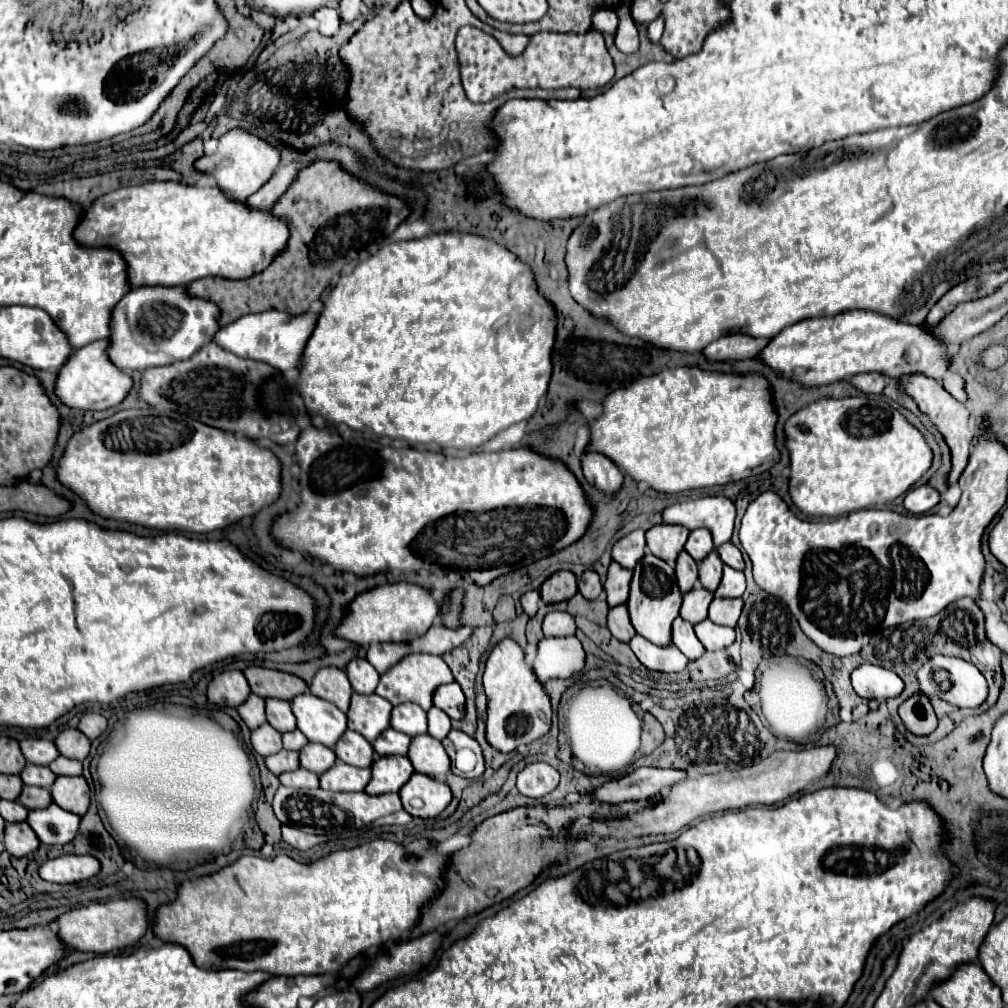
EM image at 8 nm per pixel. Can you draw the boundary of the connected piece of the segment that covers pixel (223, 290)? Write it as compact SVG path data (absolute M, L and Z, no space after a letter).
M317 160L299 170L291 186L271 206L271 214L287 218L291 236L269 268L247 280L203 278L185 288L189 296L213 300L219 306L221 326L251 312L281 310L293 316L307 312L327 290L327 282L355 258L355 252L389 236L407 218L409 208L405 200L353 178L337 162Z

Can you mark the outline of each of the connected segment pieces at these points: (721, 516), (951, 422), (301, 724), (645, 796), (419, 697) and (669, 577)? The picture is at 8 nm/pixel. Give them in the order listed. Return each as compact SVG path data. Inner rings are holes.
M707 496L707 498L699 498L699 500L679 502L679 504L671 504L663 510L663 524L681 524L689 530L707 528L713 534L715 546L721 546L731 540L733 522L735 522L735 504L725 496Z
M913 374L913 376L905 376L905 378L899 378L899 388L909 394L915 404L919 406L919 410L923 414L927 414L933 422L933 426L941 432L941 436L945 438L949 450L951 450L951 472L947 476L947 486L953 486L957 482L957 478L961 476L961 472L965 470L967 462L969 462L969 450L971 450L971 440L975 436L975 430L973 426L969 426L969 410L965 408L965 404L957 402L943 386L941 382L929 378L929 376L923 376L923 374Z
M309 692L295 696L291 710L297 718L297 728L309 742L319 742L333 748L333 744L347 730L347 716L337 710L335 704L329 704Z
M637 768L635 772L605 782L603 786L595 788L593 800L605 802L605 804L621 804L621 802L637 802L637 800L649 800L655 794L661 794L669 784L683 780L683 770L671 770L671 768Z
M409 654L401 662L391 666L389 672L385 672L381 676L375 694L379 694L381 698L389 700L393 706L403 704L403 702L413 702L413 704L419 704L423 710L429 710L433 706L433 692L435 692L435 688L441 686L441 684L447 684L451 680L453 680L453 674L451 674L449 666L443 662L441 656Z
M647 552L637 566L633 568L633 580L631 580L631 594L627 600L631 624L643 638L651 640L653 644L669 644L669 632L673 620L679 616L681 608L681 590L675 584L675 572L673 568Z

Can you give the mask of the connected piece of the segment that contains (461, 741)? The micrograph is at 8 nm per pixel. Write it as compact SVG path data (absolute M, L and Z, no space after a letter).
M451 730L447 734L447 738L443 740L443 748L449 754L451 762L455 762L455 756L457 756L459 750L471 750L475 754L475 760L477 760L475 768L473 768L475 770L473 776L481 776L481 772L483 772L483 756L481 756L481 748L479 748L477 740L473 740L471 736L467 736L461 730Z

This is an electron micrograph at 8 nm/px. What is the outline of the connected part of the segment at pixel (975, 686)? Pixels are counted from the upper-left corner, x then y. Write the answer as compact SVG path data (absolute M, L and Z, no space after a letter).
M933 656L927 660L927 664L919 670L919 682L921 690L925 694L939 696L941 700L947 700L949 704L955 704L959 708L977 708L987 700L987 680L985 676L973 666L971 662L965 662L961 658L951 658L951 656Z

